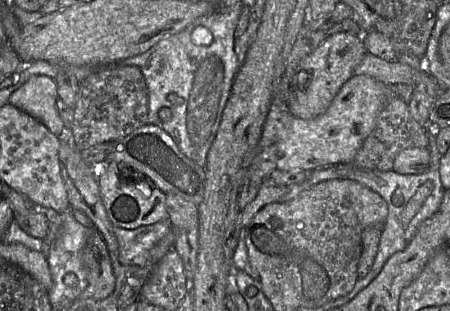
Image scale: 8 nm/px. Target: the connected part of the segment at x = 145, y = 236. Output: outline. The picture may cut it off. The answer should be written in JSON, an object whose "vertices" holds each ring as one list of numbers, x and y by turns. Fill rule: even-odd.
{"vertices":[[168,218,155,224,145,226,147,227,139,228,134,231,125,231,129,230,125,228,121,228,122,230,114,230,119,245,119,261,121,264,145,266,147,264,148,253,172,229]]}

